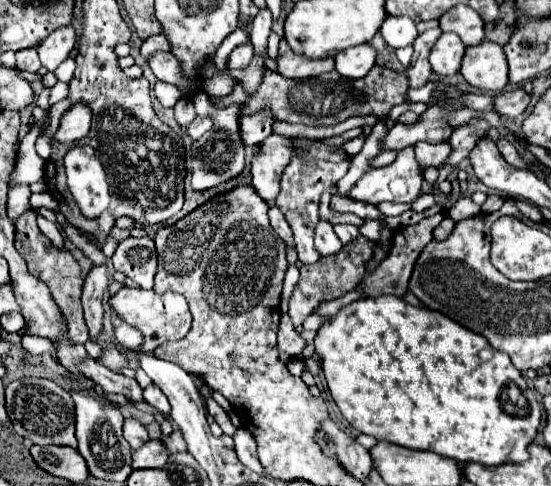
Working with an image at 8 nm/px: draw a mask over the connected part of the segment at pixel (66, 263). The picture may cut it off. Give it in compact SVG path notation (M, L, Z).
M28 210L24 212L18 220L16 220L16 250L20 252L20 256L26 260L30 274L34 274L38 280L42 280L48 288L50 294L54 298L54 302L58 304L58 308L66 314L68 318L68 338L74 344L84 344L88 340L88 328L82 316L82 304L80 304L80 294L82 294L82 270L78 266L78 262L64 252L58 252L50 240L40 232L40 228L36 226L36 212Z

